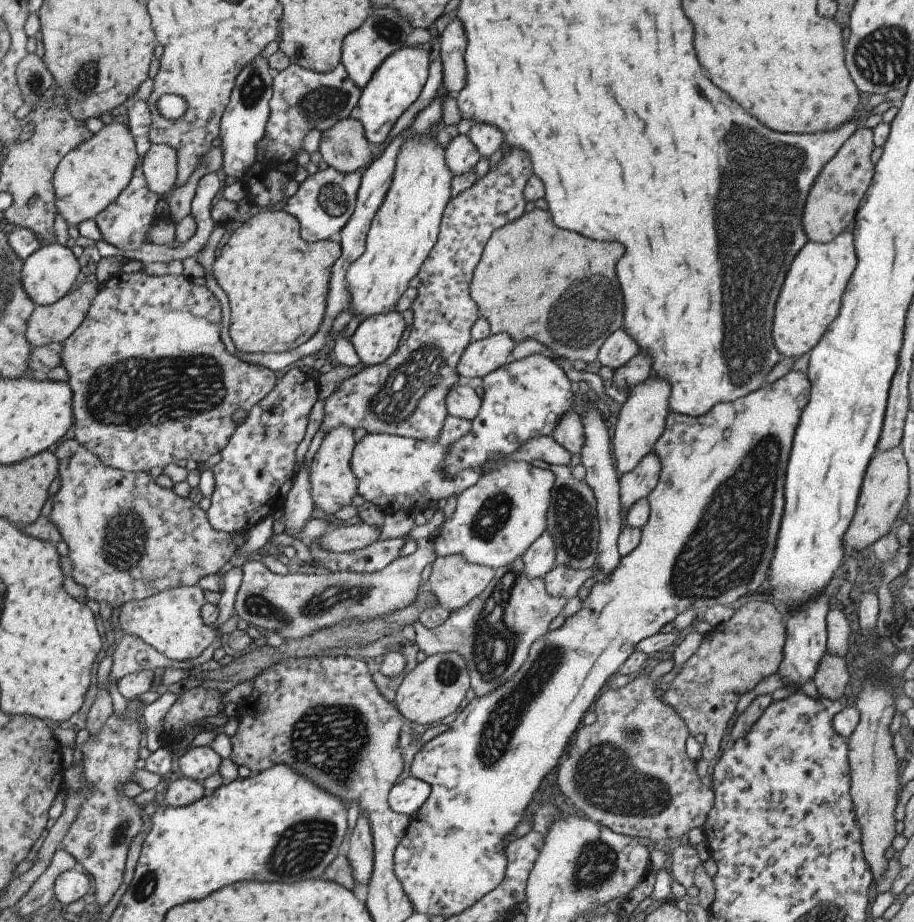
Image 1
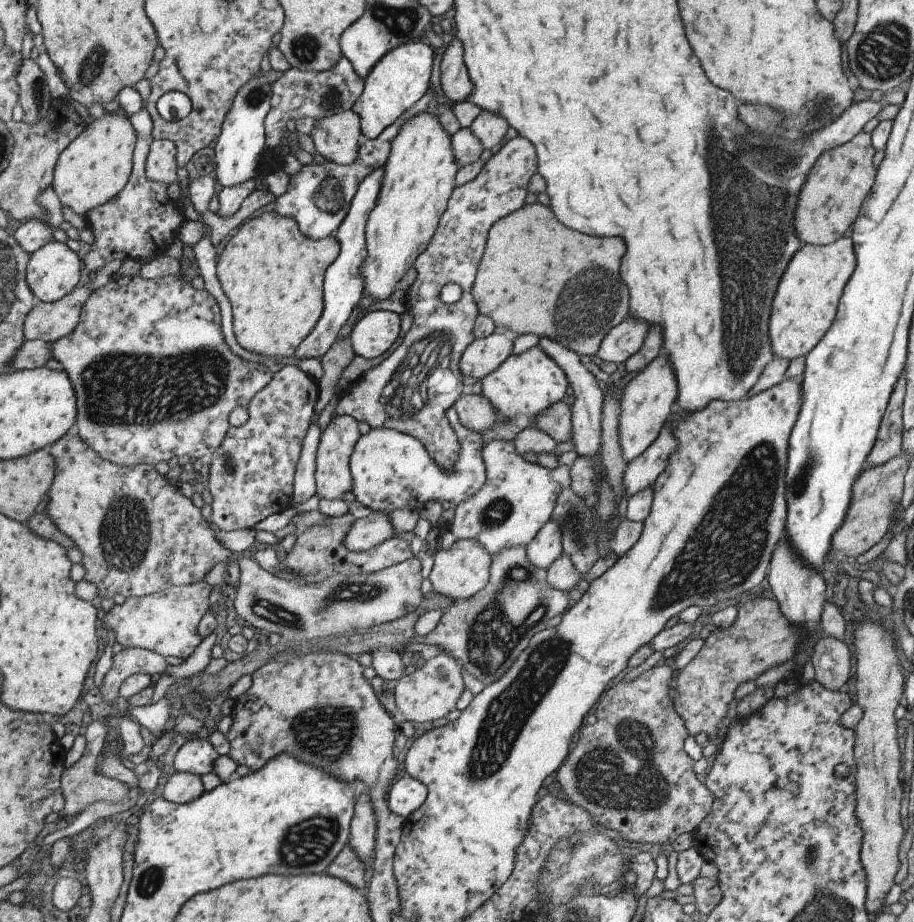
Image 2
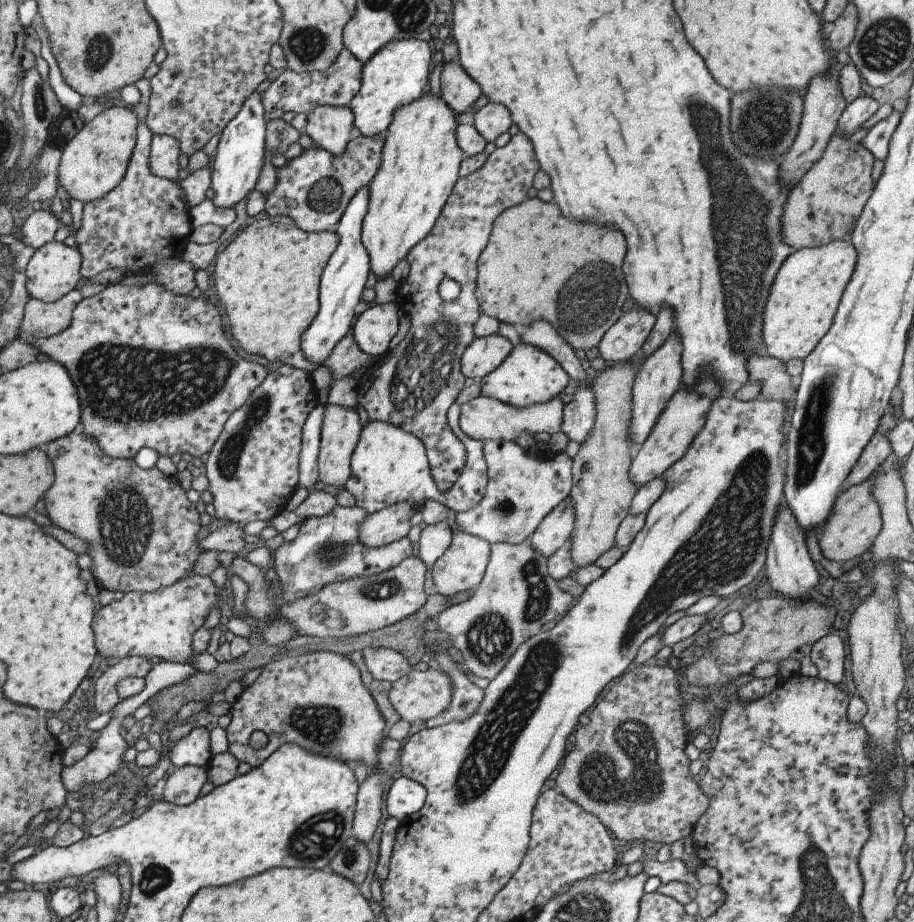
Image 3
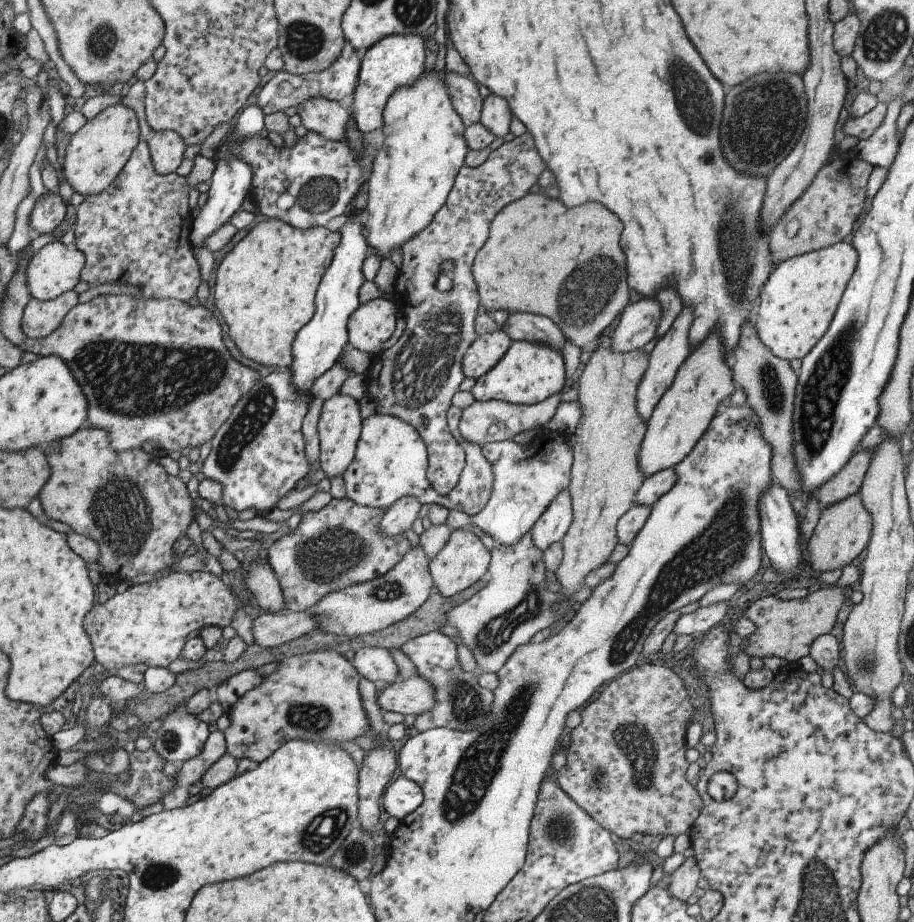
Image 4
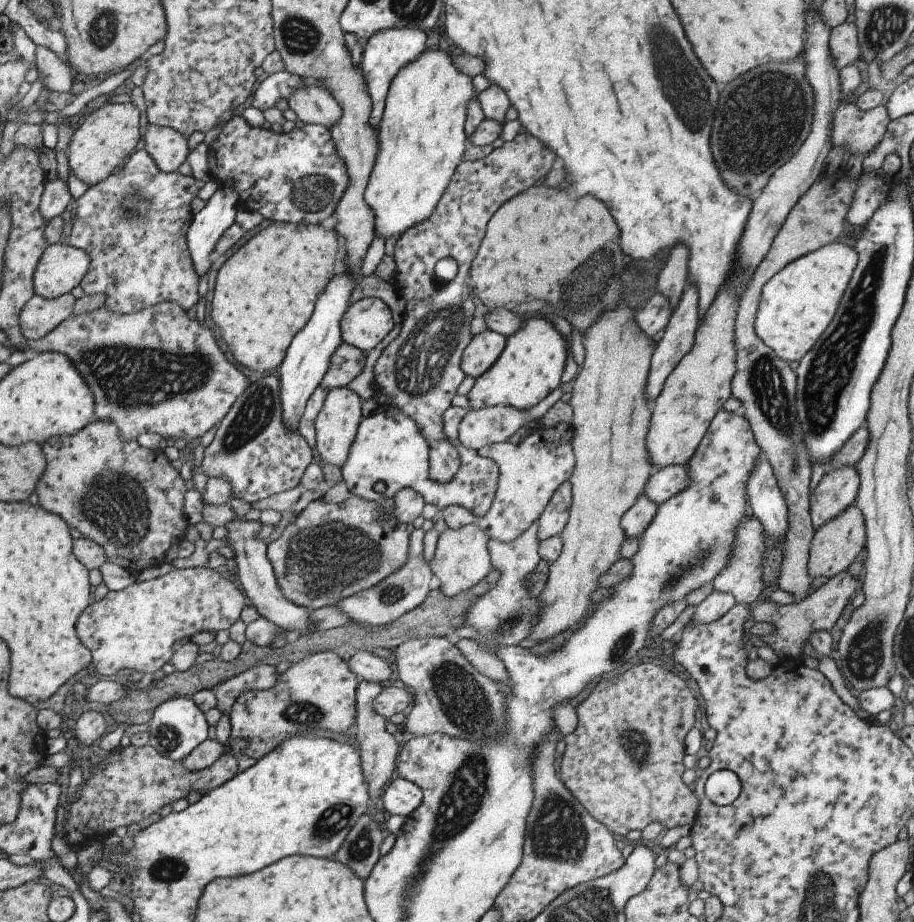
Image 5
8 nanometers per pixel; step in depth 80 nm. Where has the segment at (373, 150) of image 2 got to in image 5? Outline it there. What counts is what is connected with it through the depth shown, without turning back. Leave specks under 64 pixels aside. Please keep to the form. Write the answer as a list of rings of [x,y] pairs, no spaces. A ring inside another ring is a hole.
[[[233,115],[219,130],[208,146],[207,168],[216,185],[226,185],[236,192],[235,208],[257,211],[272,223],[328,224],[333,209],[345,190],[348,178],[342,161],[337,158],[333,141],[327,128],[319,123],[305,123],[301,128],[293,127],[289,132],[273,132],[262,127],[250,127],[241,115]]]

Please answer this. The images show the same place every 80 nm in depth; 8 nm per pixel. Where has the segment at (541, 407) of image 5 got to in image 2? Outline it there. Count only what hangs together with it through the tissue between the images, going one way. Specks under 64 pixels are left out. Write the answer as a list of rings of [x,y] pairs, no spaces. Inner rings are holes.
[[[462,394],[451,408],[455,410],[459,423],[473,432],[489,430],[497,422],[497,412],[491,408],[487,398],[480,394]],[[555,402],[535,416],[533,429],[545,432],[555,443],[572,440],[571,436],[571,408],[563,402]]]

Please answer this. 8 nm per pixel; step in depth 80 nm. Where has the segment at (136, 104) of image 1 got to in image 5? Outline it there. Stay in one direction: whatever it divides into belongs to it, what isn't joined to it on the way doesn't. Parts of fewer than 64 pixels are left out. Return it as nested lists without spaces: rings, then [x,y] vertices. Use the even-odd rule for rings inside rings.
[[[145,149],[133,151],[120,170],[89,185],[76,200],[75,215],[66,239],[69,245],[84,250],[90,258],[90,265],[79,284],[83,295],[103,294],[104,306],[119,315],[162,302],[177,303],[183,311],[196,304],[199,277],[192,269],[186,249],[186,232],[193,215],[190,202],[197,198],[198,188],[196,179],[191,175],[161,172]]]

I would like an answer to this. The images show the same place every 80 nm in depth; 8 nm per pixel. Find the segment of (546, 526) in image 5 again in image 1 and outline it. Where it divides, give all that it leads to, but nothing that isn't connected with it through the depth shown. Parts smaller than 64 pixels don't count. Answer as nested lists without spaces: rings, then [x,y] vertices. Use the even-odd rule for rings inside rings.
[[[543,532],[537,540],[533,542],[523,552],[521,556],[521,564],[523,564],[523,572],[527,578],[543,578],[547,572],[551,571],[555,566],[555,546],[551,542],[551,536],[547,532]]]

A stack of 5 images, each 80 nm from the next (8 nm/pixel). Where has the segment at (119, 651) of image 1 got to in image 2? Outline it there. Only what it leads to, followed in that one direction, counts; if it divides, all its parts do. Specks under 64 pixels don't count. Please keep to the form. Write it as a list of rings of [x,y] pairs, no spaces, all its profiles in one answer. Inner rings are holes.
[[[136,647],[122,649],[116,656],[113,656],[111,668],[103,676],[103,682],[98,687],[103,703],[120,702],[118,689],[126,677],[142,673],[154,678],[161,676],[166,666],[165,660],[152,651]]]

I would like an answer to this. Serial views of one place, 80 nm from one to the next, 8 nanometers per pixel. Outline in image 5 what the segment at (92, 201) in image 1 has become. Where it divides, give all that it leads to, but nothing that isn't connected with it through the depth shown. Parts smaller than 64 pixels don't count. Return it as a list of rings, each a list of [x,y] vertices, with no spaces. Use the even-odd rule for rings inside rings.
[[[103,103],[93,112],[83,116],[79,126],[70,136],[66,157],[75,176],[89,185],[94,185],[112,174],[115,168],[129,156],[139,142],[139,115],[137,108],[129,103]]]

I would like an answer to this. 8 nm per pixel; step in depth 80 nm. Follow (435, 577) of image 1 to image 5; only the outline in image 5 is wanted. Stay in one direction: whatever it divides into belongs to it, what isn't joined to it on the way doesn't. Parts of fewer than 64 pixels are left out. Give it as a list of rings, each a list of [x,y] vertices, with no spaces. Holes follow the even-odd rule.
[[[465,525],[457,529],[446,527],[439,533],[430,571],[439,580],[439,590],[445,596],[455,596],[471,586],[475,586],[492,569],[487,543],[491,539],[476,525]]]

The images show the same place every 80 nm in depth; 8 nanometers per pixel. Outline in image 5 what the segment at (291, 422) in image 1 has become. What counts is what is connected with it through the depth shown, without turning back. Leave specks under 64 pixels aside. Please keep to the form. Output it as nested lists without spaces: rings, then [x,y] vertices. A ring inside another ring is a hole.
[[[275,373],[248,384],[248,387],[237,396],[229,410],[219,421],[213,439],[204,448],[199,471],[208,478],[221,476],[231,482],[233,498],[242,498],[249,504],[271,494],[279,494],[285,490],[299,487],[299,478],[303,470],[312,462],[313,454],[306,440],[297,432],[288,432],[280,419],[279,381]]]

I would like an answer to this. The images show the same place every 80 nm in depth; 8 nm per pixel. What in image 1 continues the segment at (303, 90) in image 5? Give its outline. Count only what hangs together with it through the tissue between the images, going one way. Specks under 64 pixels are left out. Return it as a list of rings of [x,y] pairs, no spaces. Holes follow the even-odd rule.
[[[351,117],[320,132],[317,148],[327,167],[339,174],[362,172],[373,160],[373,150],[365,139],[362,125]]]

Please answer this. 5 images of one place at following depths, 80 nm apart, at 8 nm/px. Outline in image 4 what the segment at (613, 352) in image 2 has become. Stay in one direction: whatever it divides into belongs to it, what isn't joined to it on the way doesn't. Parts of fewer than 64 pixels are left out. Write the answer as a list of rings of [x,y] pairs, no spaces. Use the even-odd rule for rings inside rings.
[[[641,298],[629,304],[621,312],[619,322],[613,330],[611,348],[623,354],[645,346],[653,338],[659,318],[661,318],[661,308],[653,298]]]

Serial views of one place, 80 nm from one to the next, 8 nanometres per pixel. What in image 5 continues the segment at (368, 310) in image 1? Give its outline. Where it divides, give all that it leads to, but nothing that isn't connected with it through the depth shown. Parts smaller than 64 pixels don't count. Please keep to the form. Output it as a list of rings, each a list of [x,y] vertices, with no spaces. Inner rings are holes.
[[[432,42],[418,59],[403,65],[389,83],[378,124],[378,151],[364,190],[365,202],[374,216],[374,234],[384,239],[388,236],[397,238],[431,214],[466,151],[464,118],[468,103],[477,95],[471,85],[472,78],[453,65],[452,53],[456,52],[438,49],[435,42]]]

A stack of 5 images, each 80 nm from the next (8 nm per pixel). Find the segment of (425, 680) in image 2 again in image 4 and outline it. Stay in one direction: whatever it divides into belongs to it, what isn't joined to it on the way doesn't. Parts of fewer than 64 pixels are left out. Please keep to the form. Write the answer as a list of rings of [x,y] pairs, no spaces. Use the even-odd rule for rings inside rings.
[[[413,674],[408,678],[389,683],[386,688],[376,696],[378,708],[399,712],[403,716],[412,714],[419,716],[435,706],[435,688],[425,682],[421,676]]]

